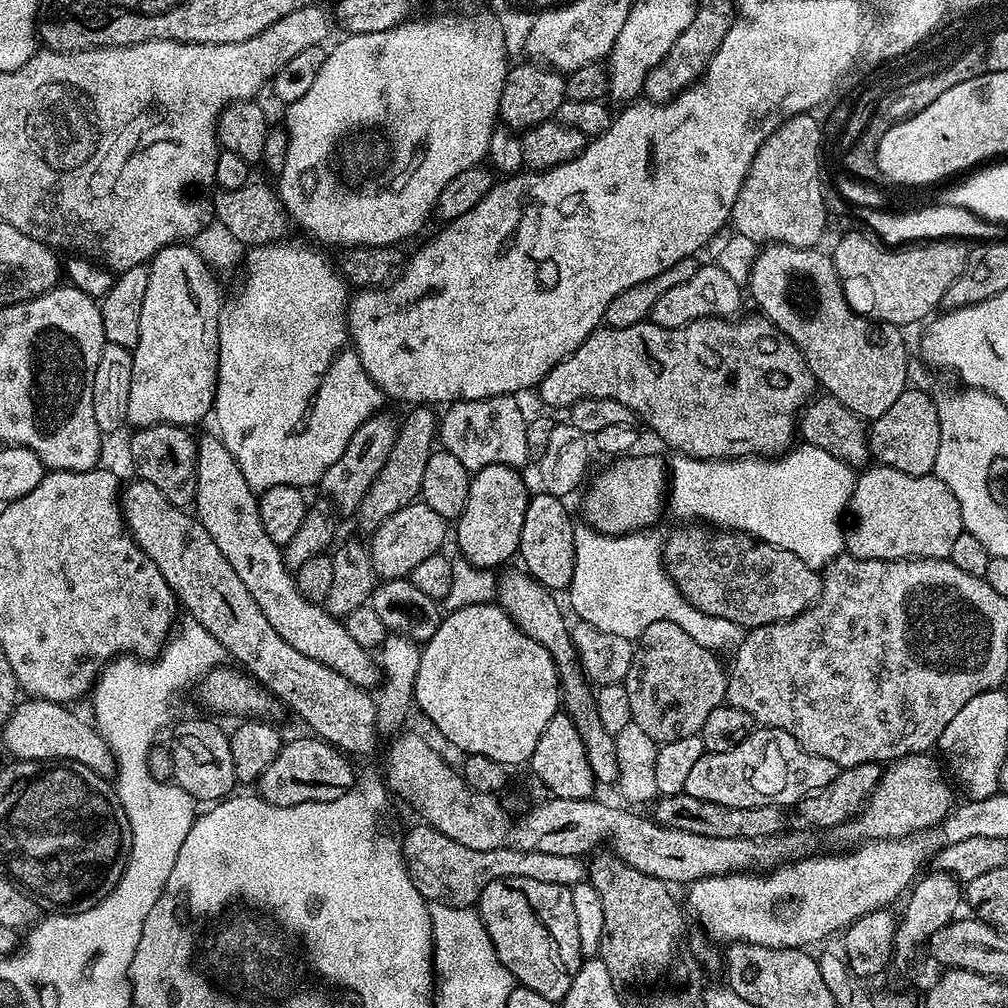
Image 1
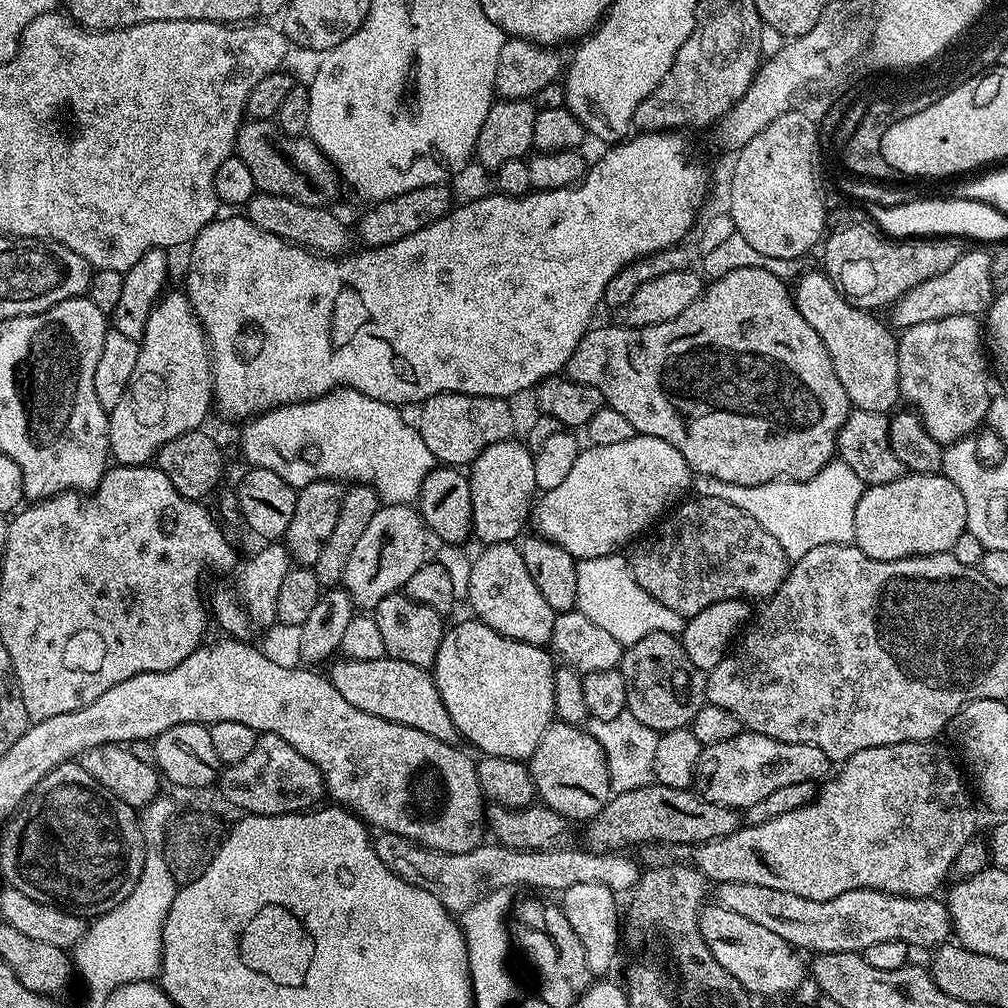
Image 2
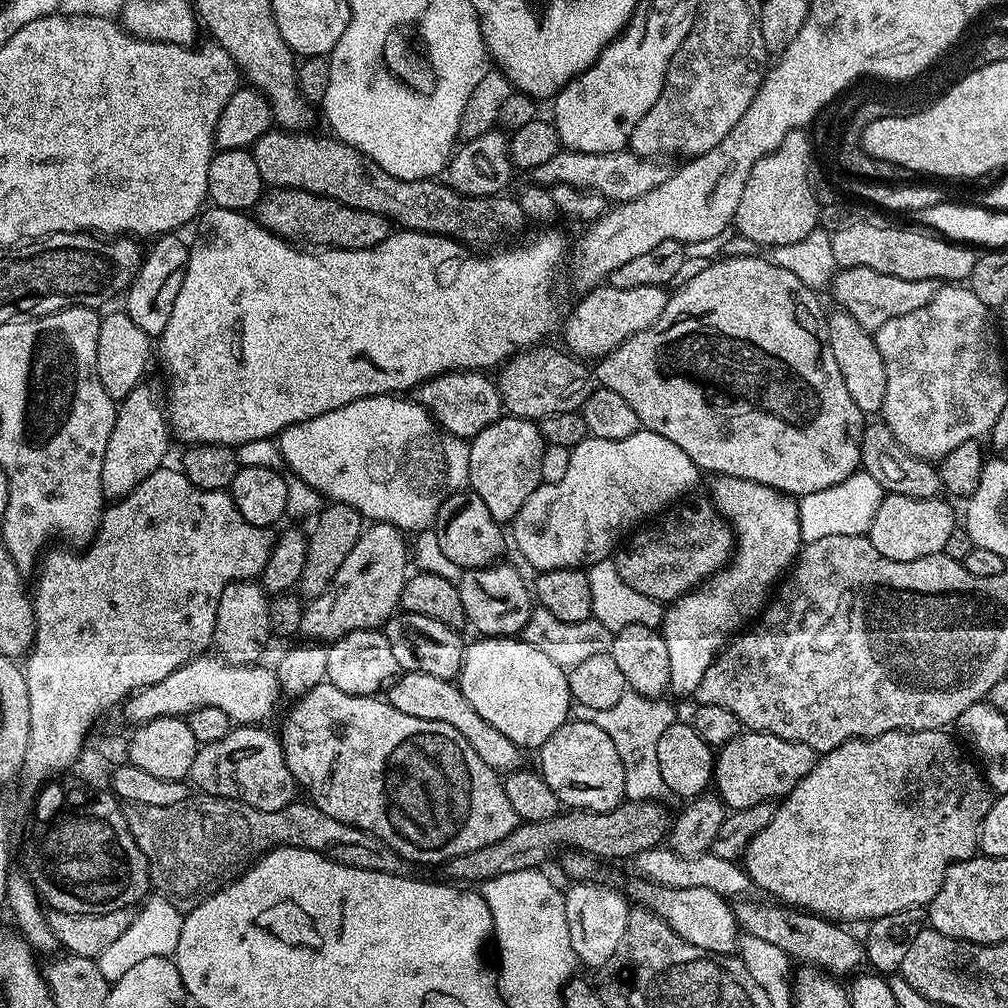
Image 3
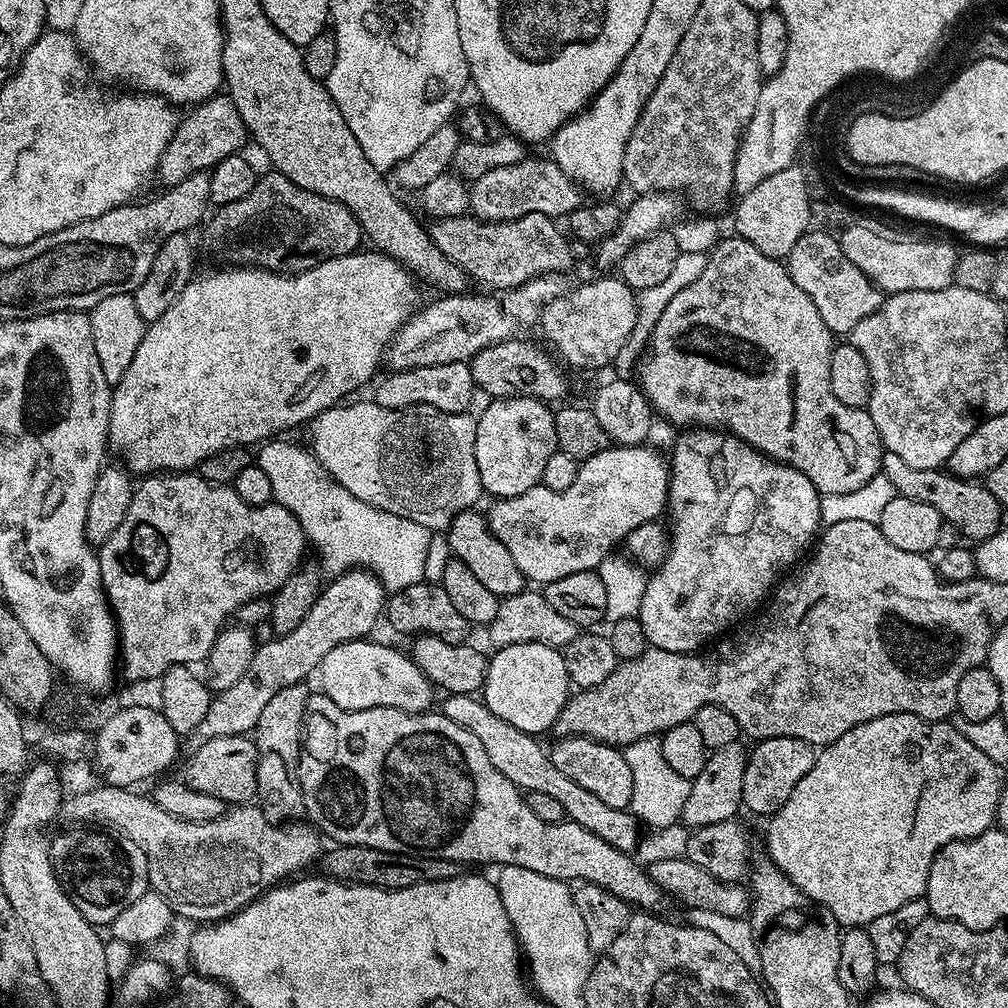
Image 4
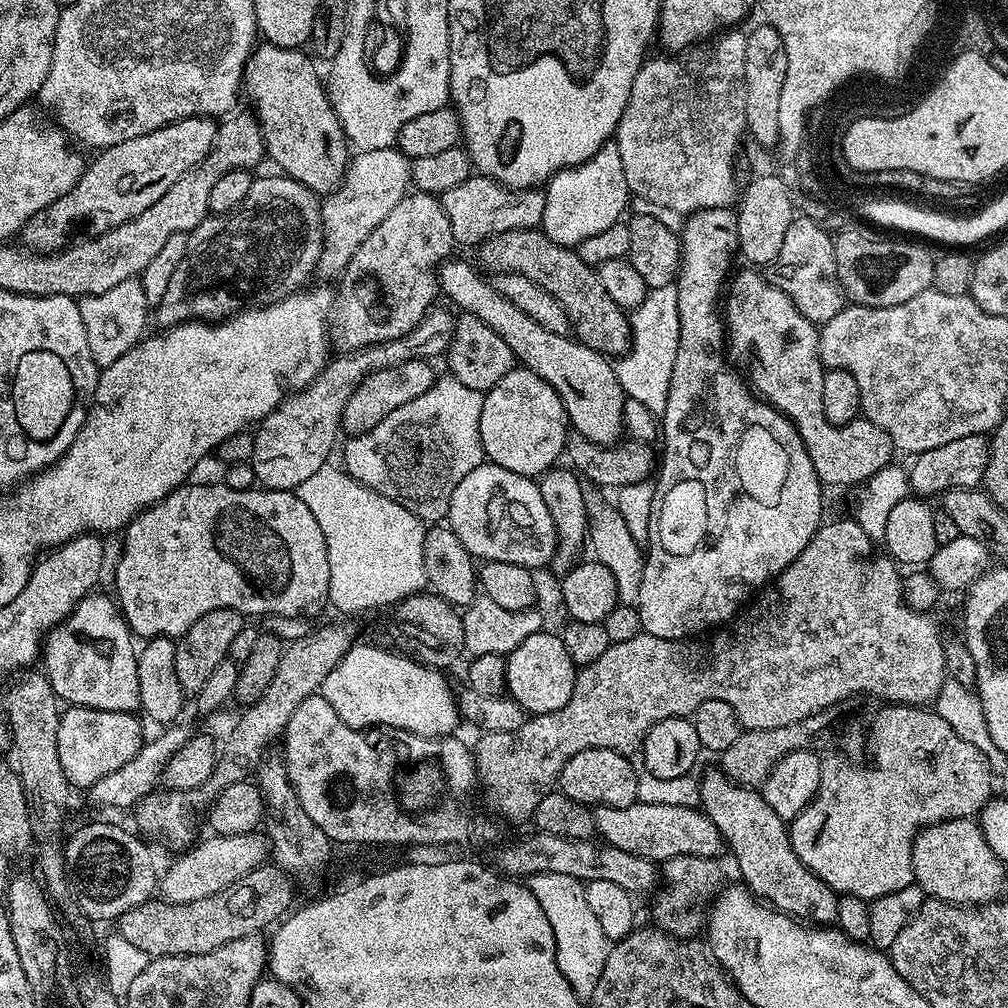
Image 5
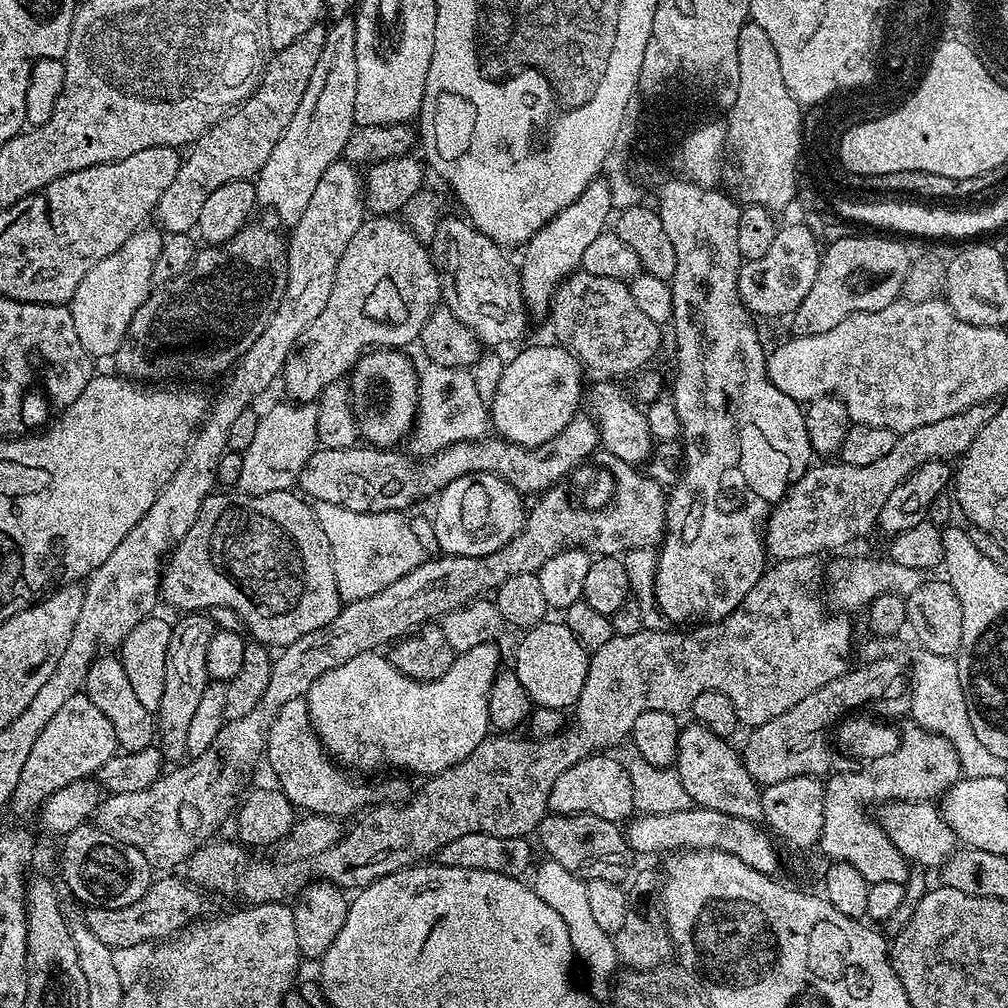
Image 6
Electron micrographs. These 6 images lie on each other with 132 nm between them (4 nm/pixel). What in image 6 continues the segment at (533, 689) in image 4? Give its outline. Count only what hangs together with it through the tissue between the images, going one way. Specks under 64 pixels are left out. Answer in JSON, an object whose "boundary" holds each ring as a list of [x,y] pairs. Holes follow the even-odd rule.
{"boundary":[[[563,622],[535,624],[521,636],[524,637],[516,648],[514,671],[518,682],[526,686],[533,705],[561,710],[571,709],[580,699],[582,686],[586,682],[590,655],[588,649],[582,647],[578,638],[574,638],[572,631]]]}

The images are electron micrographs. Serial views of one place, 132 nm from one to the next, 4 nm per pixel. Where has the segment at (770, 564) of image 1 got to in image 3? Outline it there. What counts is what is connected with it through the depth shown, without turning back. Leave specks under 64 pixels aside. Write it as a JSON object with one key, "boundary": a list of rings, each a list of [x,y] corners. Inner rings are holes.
{"boundary":[[[711,499],[684,503],[677,503],[652,522],[657,524],[649,523],[633,531],[615,553],[618,578],[622,578],[622,582],[626,582],[630,590],[638,590],[638,594],[646,594],[646,598],[651,600],[677,600],[679,596],[685,596],[704,583],[733,559],[734,533]]]}

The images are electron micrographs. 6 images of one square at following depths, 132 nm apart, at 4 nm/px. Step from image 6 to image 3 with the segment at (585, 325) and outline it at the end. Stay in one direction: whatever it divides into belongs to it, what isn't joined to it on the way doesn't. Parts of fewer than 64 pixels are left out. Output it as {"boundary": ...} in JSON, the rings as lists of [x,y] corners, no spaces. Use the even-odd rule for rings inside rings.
{"boundary":[[[270,130],[262,134],[252,145],[250,151],[254,162],[258,165],[258,174],[262,174],[265,185],[272,188],[293,188],[313,192],[318,196],[325,196],[337,200],[351,208],[361,208],[374,214],[382,214],[393,225],[413,232],[425,232],[435,236],[449,236],[451,240],[458,240],[465,246],[476,250],[484,250],[489,246],[496,246],[503,236],[512,236],[520,227],[526,224],[522,214],[522,206],[511,195],[499,196],[470,196],[466,197],[461,192],[455,192],[447,183],[439,179],[430,180],[403,180],[374,163],[369,156],[363,156],[357,148],[333,138],[331,135],[308,136],[307,131]]]}

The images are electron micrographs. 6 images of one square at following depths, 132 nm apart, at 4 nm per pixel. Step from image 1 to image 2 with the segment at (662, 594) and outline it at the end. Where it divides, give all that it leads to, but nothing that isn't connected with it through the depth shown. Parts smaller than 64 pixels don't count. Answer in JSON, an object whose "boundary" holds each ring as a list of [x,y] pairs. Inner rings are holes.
{"boundary":[[[613,554],[602,558],[590,558],[582,564],[582,611],[590,622],[602,626],[622,646],[638,642],[651,632],[665,632],[674,637],[683,633],[685,617],[680,616],[670,606],[662,606],[634,578],[632,569],[623,555]]]}

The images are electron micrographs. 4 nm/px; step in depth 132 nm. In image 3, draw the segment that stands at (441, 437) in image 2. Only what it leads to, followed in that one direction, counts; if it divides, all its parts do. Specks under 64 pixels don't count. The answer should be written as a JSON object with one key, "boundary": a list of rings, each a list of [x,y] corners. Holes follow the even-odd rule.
{"boundary":[[[480,370],[475,372],[444,372],[441,376],[430,378],[417,386],[414,389],[414,399],[417,404],[422,405],[425,410],[432,413],[432,419],[439,423],[443,431],[448,432],[451,436],[471,438],[482,430],[486,430],[486,426],[490,426],[502,415],[500,390],[497,381],[493,377],[491,380],[488,376],[491,375]]]}

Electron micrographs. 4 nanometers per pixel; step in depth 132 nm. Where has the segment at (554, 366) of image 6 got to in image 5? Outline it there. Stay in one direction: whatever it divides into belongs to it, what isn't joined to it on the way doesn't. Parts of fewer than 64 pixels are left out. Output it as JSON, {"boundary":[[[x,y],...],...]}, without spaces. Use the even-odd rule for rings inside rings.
{"boundary":[[[514,366],[494,385],[489,392],[483,393],[480,402],[480,437],[484,455],[489,461],[514,474],[539,478],[557,463],[559,456],[565,455],[565,444],[570,435],[568,415],[562,406],[562,398],[550,382],[538,378],[531,370],[523,366]]]}

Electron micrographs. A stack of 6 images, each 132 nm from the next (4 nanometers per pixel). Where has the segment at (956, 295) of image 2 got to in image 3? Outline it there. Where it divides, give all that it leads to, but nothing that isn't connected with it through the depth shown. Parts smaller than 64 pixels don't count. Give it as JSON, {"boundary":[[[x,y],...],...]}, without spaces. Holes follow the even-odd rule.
{"boundary":[[[840,268],[830,283],[830,293],[837,300],[839,307],[858,322],[866,331],[875,334],[890,318],[898,318],[900,314],[910,314],[918,310],[934,298],[938,289],[935,280],[911,280],[910,278],[894,278],[890,274],[882,274],[869,268]]]}

